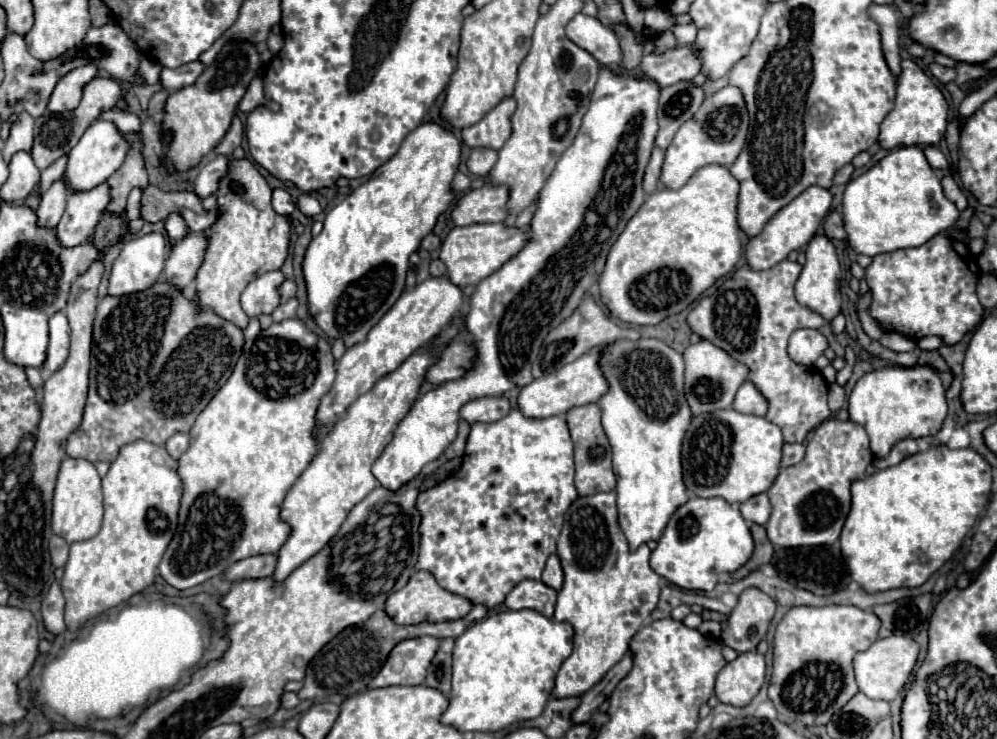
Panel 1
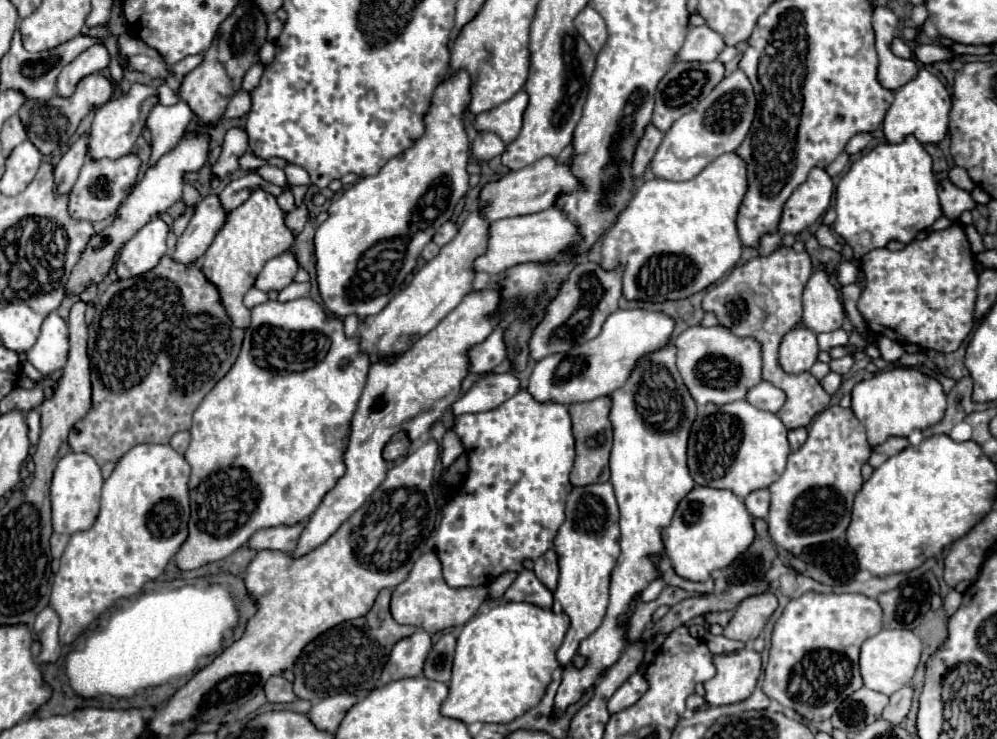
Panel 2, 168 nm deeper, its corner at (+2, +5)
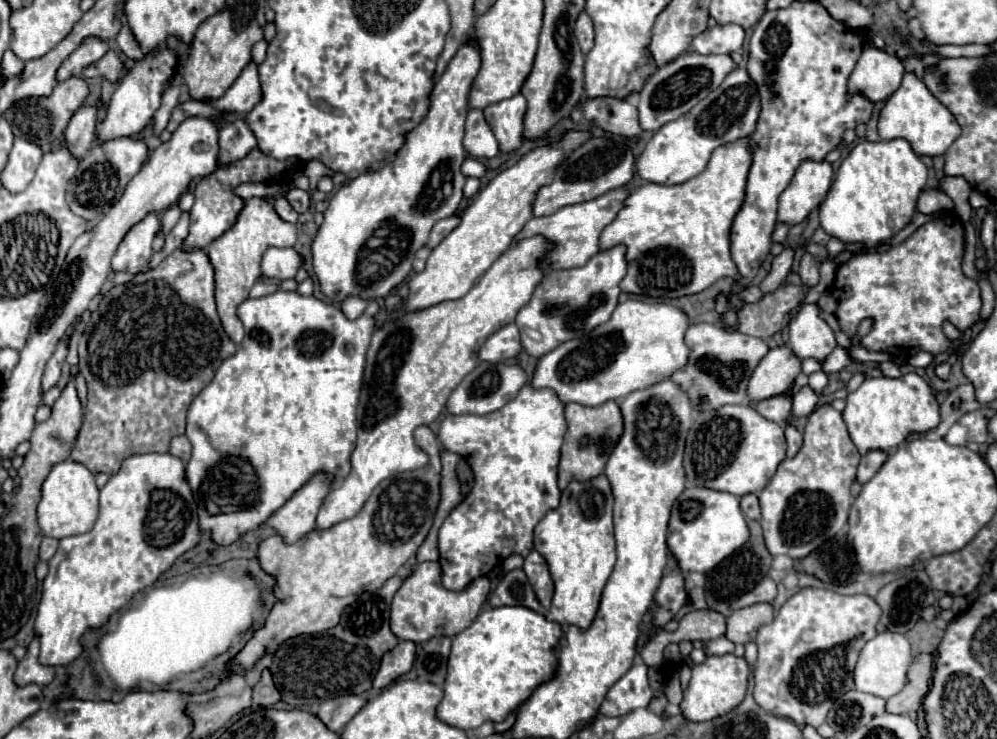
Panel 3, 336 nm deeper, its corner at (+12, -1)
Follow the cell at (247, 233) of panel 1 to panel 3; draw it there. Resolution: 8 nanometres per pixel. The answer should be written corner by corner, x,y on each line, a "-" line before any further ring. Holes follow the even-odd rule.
249,199
237,217
235,225
225,231
221,237
217,237
209,247
207,255
213,263
215,269
215,303
217,303
217,313
221,317
225,333
231,337
233,343
241,343
245,329
241,319
237,317
237,307
249,297
249,291
253,283
261,275
261,257
267,251
267,247
293,247
297,241
297,227
293,223
283,221
273,205
265,199

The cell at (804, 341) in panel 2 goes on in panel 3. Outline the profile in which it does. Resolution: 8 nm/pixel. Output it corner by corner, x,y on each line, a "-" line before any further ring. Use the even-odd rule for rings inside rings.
787,345
771,349
753,371
747,385
747,401
759,403
763,399
783,395
791,389
793,379
801,371
801,361

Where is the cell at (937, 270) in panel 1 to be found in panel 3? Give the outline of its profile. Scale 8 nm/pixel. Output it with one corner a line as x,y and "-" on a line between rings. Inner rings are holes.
941,211
935,219
937,221
921,225
911,237
889,251
859,253
839,265
829,287
831,297
837,301
835,317
841,331
849,337
857,335
857,327
863,319
875,319
871,333
861,337
865,349
885,351
901,359
909,359
917,351
937,355
947,351
951,345
943,335
943,321
951,321
959,331
965,331
979,321
979,285
961,271
965,251
961,219
953,211

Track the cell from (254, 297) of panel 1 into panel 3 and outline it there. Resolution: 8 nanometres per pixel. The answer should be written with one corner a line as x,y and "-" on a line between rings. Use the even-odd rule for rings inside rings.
269,247
263,255
261,269
263,269
263,277
285,281
285,279
293,279
303,265
305,265
305,257
293,247
285,247
285,249

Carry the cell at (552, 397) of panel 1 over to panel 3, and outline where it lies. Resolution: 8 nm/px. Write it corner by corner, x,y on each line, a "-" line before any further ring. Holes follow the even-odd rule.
627,299
625,303
617,305
617,309
613,311
613,315
607,323
595,327
589,335
585,335
581,339
571,339
569,343
561,343
549,355
543,355
531,383
535,387
549,387
549,389
557,391
557,395
563,403
575,401
581,405
599,407
605,401
621,399
637,389
645,389
659,381
665,381
675,371
681,371
687,367
691,349
685,343
685,333
687,333
689,325
691,325
689,315
675,305

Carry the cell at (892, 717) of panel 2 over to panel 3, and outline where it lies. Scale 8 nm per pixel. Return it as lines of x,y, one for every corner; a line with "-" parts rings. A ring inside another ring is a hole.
921,653
909,667
909,675
907,675
907,683
903,691
899,691
895,697
887,701
887,711
897,713
897,715
915,713
919,705
923,703
925,695
929,693
933,669
935,669
933,655

